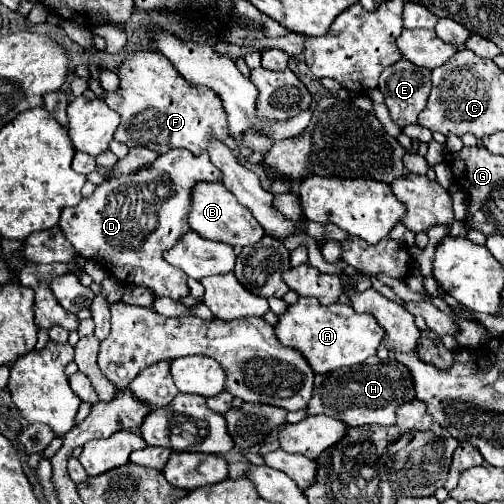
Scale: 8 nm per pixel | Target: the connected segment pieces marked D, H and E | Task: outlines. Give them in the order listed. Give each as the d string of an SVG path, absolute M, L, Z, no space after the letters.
M172 148L140 172L96 186L90 198L82 198L78 206L62 210L58 226L80 256L98 262L116 280L132 286L146 286L154 296L178 300L188 296L186 274L164 262L162 254L190 228L190 194L192 186L202 180L220 182L220 170L212 166L208 154L202 152L194 156L184 148Z
M372 356L360 366L316 374L314 392L306 406L306 414L326 414L342 420L348 426L392 426L392 422L396 422L396 406L400 406L400 402L410 402L412 398L416 396L408 370L404 370L400 362L380 360L378 356Z
M398 60L396 66L390 66L380 74L378 88L384 94L392 120L404 128L416 124L418 114L426 106L430 94L430 72L412 66L412 62Z

